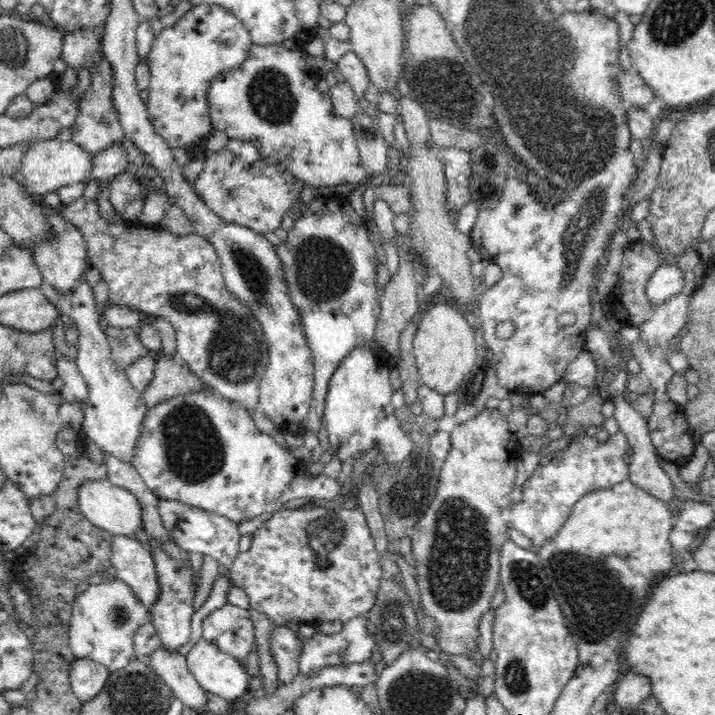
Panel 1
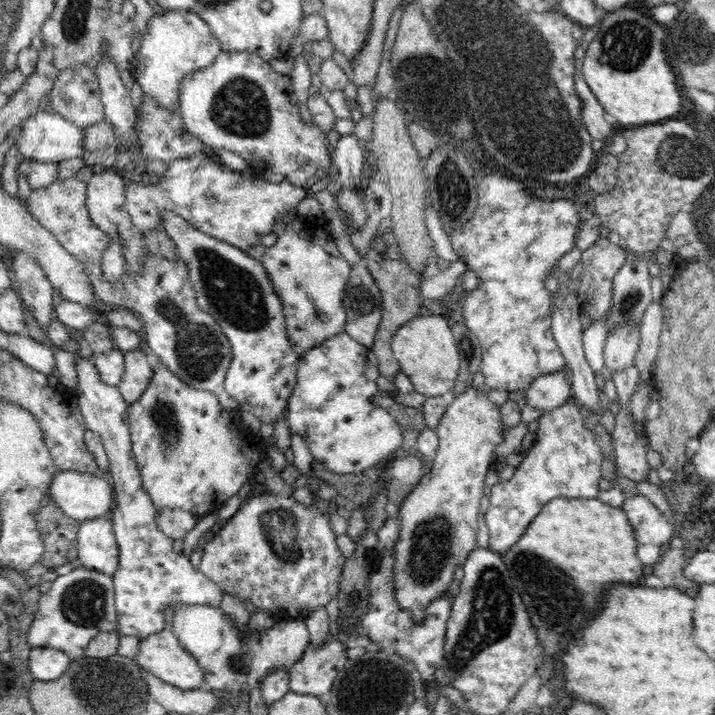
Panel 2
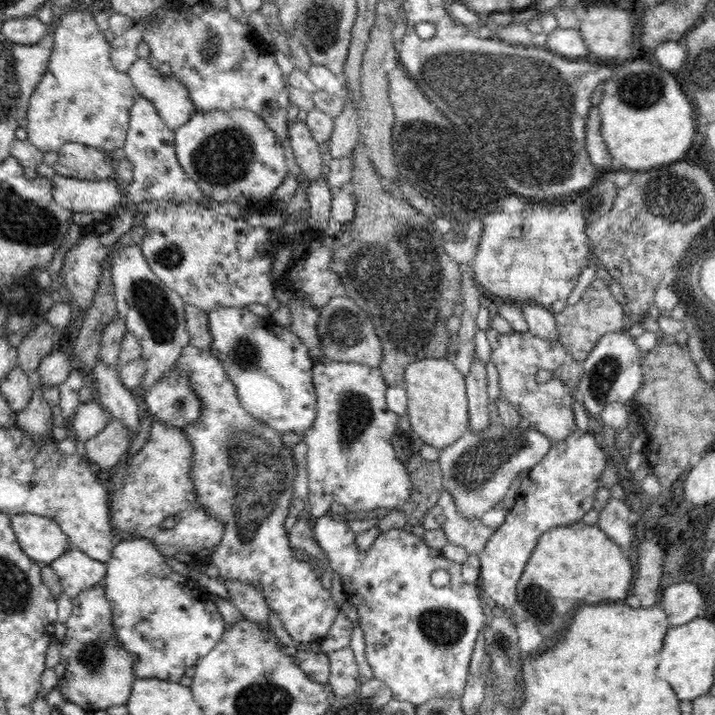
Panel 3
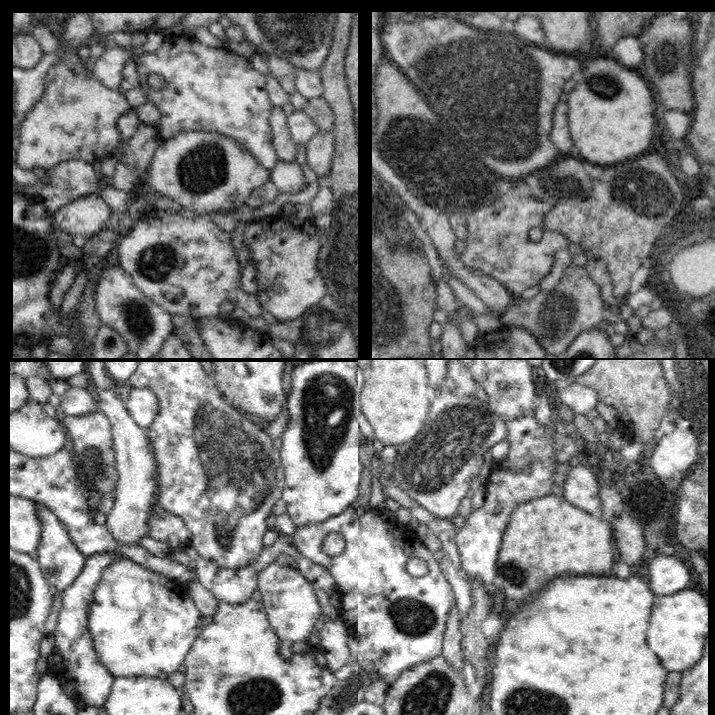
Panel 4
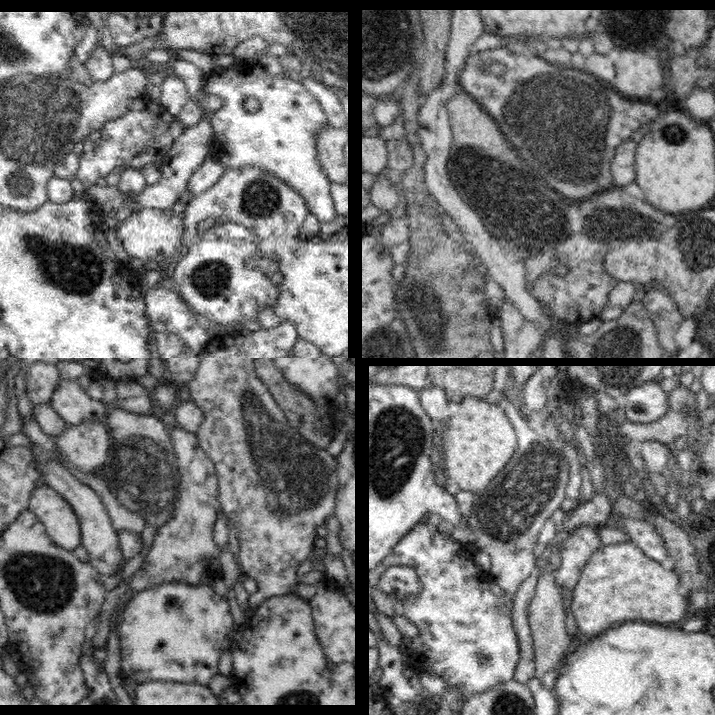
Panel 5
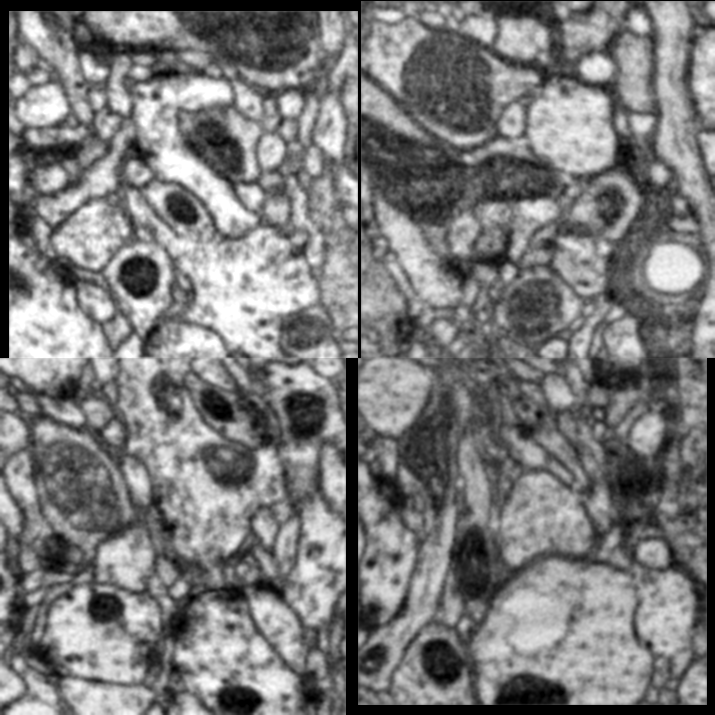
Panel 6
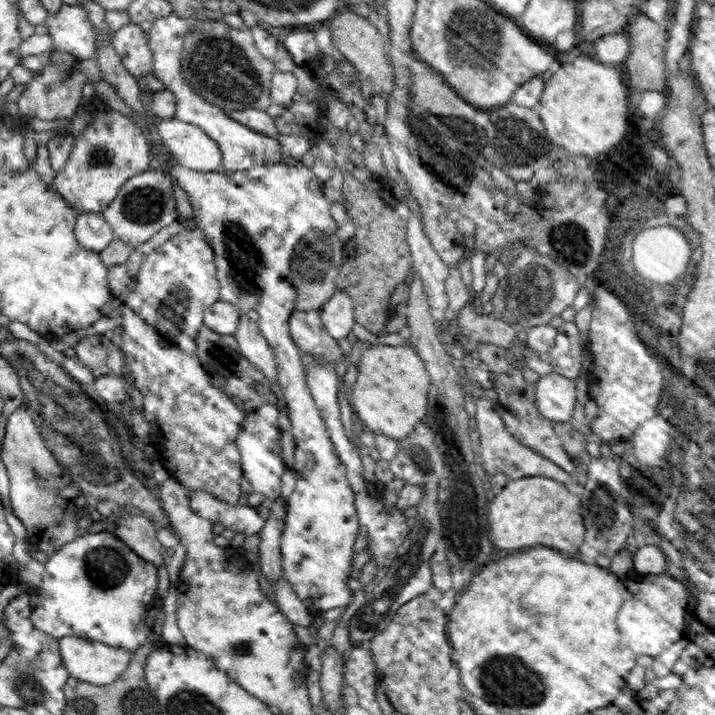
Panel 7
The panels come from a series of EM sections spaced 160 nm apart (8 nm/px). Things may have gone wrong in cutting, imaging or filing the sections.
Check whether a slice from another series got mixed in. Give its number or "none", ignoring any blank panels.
none

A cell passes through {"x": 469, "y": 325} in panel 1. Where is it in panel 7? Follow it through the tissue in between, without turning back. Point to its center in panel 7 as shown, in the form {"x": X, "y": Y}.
{"x": 391, "y": 398}

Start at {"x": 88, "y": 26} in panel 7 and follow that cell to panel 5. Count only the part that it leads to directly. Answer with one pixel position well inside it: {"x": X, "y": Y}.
{"x": 25, "y": 125}

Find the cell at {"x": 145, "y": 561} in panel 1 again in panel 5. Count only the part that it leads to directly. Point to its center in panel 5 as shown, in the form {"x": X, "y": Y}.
{"x": 98, "y": 535}

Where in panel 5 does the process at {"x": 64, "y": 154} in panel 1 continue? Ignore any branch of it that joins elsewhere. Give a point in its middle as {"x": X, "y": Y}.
{"x": 152, "y": 234}

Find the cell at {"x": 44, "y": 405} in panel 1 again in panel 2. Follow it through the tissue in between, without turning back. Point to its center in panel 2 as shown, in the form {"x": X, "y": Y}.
{"x": 22, "y": 470}

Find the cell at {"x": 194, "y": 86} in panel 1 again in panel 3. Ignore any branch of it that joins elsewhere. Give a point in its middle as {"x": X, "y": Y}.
{"x": 170, "y": 96}

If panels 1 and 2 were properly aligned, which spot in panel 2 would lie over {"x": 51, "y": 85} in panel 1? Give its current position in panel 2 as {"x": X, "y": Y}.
{"x": 37, "y": 53}

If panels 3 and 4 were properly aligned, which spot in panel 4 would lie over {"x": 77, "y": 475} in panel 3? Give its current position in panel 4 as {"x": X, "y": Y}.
{"x": 71, "y": 461}

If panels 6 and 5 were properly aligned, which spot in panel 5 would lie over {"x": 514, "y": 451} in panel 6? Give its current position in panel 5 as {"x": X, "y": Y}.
{"x": 593, "y": 525}

